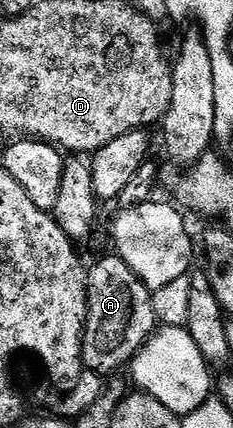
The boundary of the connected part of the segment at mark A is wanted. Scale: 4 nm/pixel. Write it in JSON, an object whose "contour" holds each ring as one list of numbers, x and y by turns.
{"contour":[[109,256,91,264,86,278,88,311,82,332,82,364,99,375,117,374,126,364,127,368,155,336,158,325,156,311,152,311,151,286,144,284,124,259]]}

